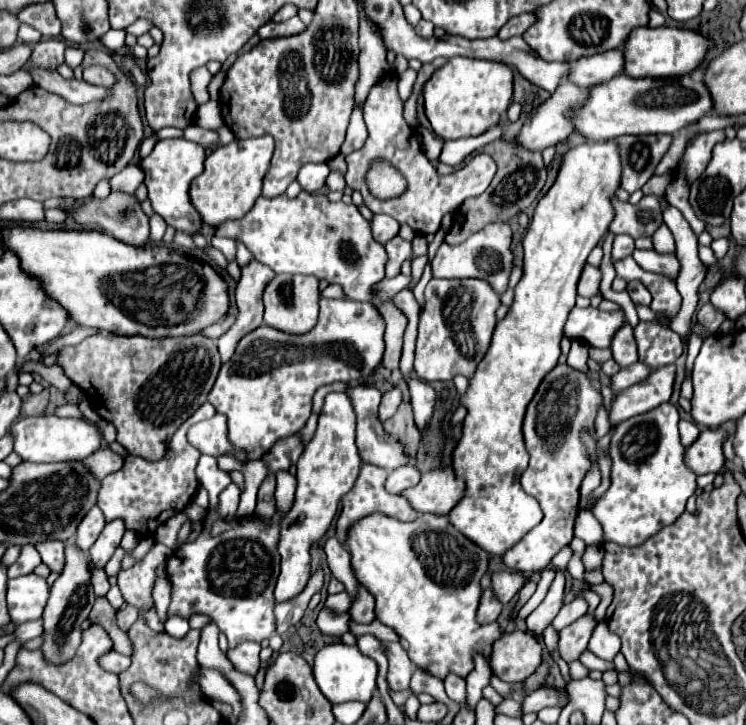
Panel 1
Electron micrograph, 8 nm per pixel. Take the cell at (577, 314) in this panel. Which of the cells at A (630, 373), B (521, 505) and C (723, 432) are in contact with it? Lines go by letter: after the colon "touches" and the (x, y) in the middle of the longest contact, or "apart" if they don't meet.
A: apart
B: touches (565, 322)
C: apart

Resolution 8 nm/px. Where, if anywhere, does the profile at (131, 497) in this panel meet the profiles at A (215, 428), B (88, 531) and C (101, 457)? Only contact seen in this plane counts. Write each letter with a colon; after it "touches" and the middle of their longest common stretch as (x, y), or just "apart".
A: touches (190, 427)
B: touches (101, 513)
C: touches (115, 471)

